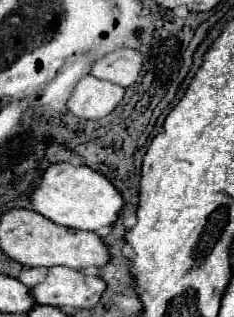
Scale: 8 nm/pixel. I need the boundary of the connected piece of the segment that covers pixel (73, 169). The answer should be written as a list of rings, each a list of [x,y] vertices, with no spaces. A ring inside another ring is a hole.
[[[66,162],[52,164],[42,176],[42,184],[32,194],[32,208],[60,226],[76,230],[92,230],[112,226],[124,206],[122,192],[100,172],[90,166],[72,166]]]

